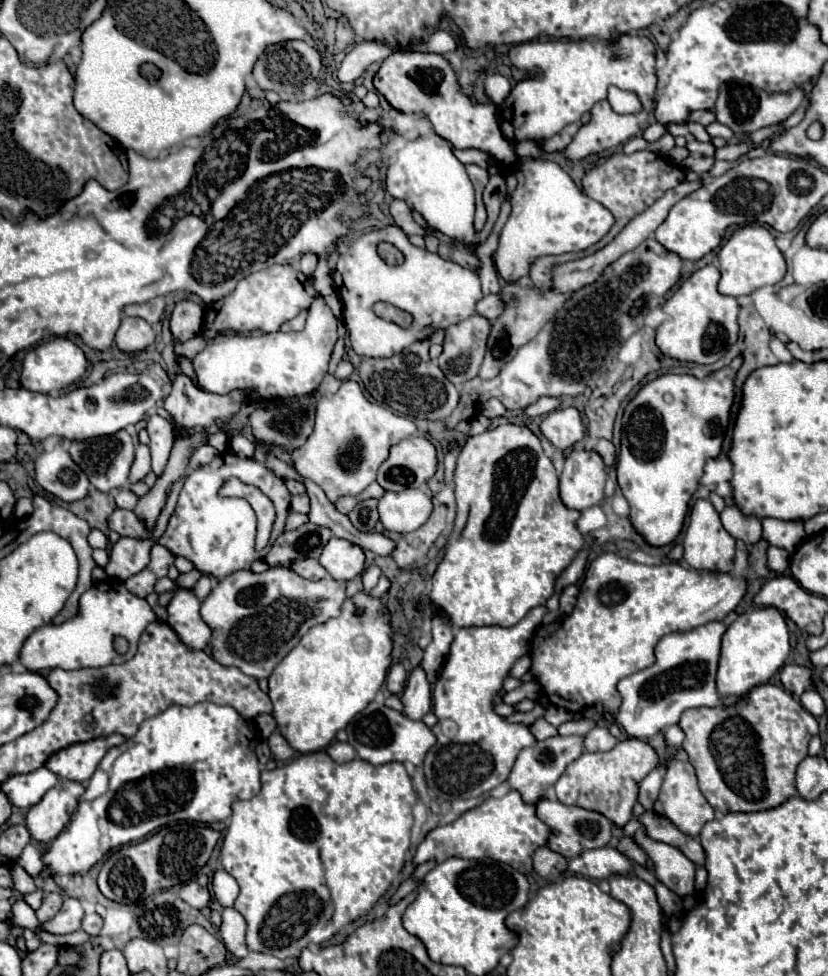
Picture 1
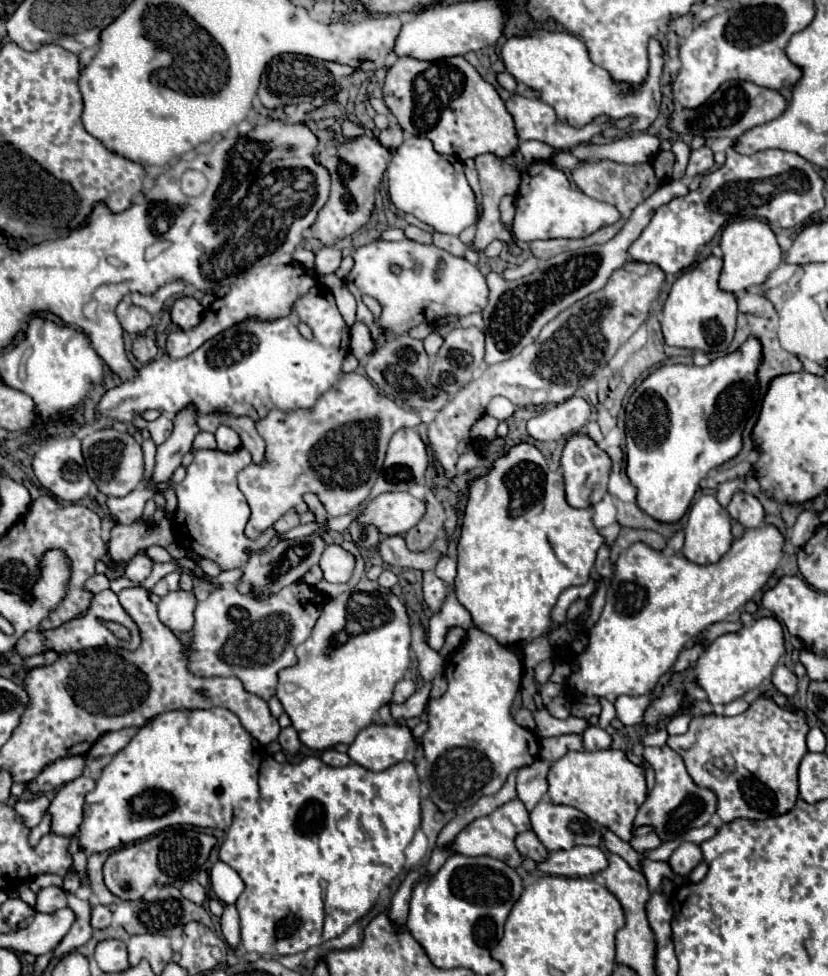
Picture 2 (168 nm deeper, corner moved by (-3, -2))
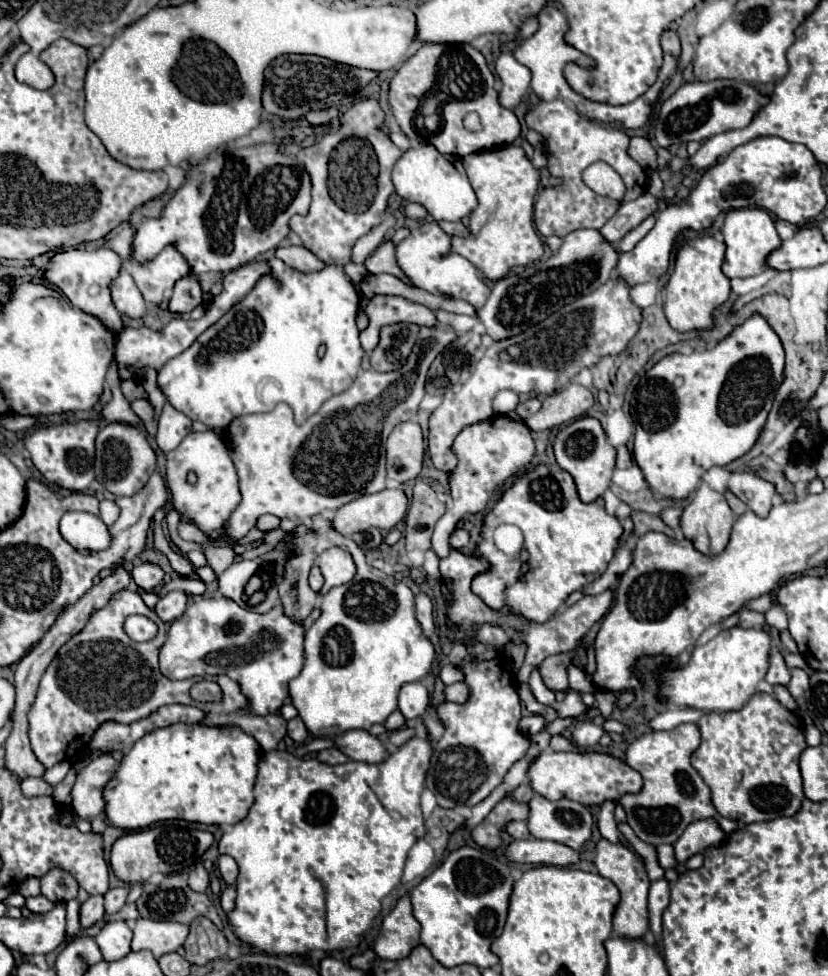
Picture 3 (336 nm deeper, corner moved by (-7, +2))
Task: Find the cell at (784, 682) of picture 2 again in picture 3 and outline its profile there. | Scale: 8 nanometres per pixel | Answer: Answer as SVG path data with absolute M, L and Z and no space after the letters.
M777 648L771 650L771 666L769 666L769 672L765 676L765 680L771 684L771 686L787 686L789 680L791 680L791 672L783 660L783 656L779 654Z

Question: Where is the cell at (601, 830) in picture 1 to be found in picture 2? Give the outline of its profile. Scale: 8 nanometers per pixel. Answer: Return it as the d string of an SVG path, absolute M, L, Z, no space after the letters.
M539 802L531 810L531 828L547 850L569 850L577 844L599 846L603 826L573 806Z

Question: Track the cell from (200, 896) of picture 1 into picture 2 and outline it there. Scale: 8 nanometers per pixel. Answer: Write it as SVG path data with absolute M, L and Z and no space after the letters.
M189 880L189 882L185 882L183 888L181 888L181 892L183 892L183 896L185 896L187 900L191 900L191 902L195 902L195 904L203 904L205 898L207 898L205 888L203 888L197 880Z

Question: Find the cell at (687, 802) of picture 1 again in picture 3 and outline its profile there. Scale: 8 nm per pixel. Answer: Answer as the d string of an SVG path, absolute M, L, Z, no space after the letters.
M681 724L669 732L651 732L629 744L625 762L641 772L643 788L639 794L623 796L619 802L627 812L627 824L643 842L651 846L675 844L689 824L717 816L709 786L689 762L699 740L695 724Z

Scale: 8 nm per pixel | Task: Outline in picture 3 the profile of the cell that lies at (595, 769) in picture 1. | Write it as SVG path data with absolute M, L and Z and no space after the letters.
M551 752L537 756L527 772L531 786L547 800L569 798L583 806L599 806L605 800L619 800L625 794L637 794L643 788L643 778L625 760L605 752Z

